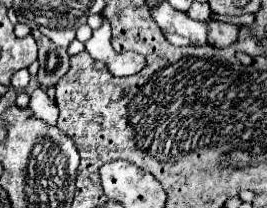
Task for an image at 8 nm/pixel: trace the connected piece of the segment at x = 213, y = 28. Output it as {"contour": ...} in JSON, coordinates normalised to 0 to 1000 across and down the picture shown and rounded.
{"contour":[[[790,106],[779,125],[779,212],[813,231],[846,231],[884,202],[891,183],[895,135],[884,120]]]}

